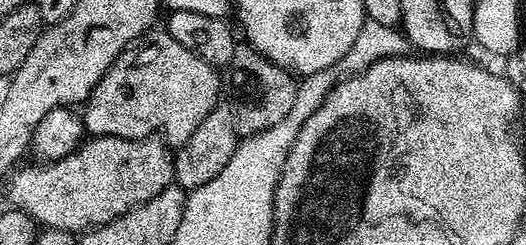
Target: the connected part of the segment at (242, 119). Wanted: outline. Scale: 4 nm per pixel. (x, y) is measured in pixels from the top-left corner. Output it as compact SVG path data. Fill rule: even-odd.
M234 45L227 73L223 78L223 90L227 95L228 105L232 106L237 118L238 135L248 136L269 130L279 124L279 120L283 120L287 112L291 112L297 99L298 79L290 71L267 60L252 46Z

